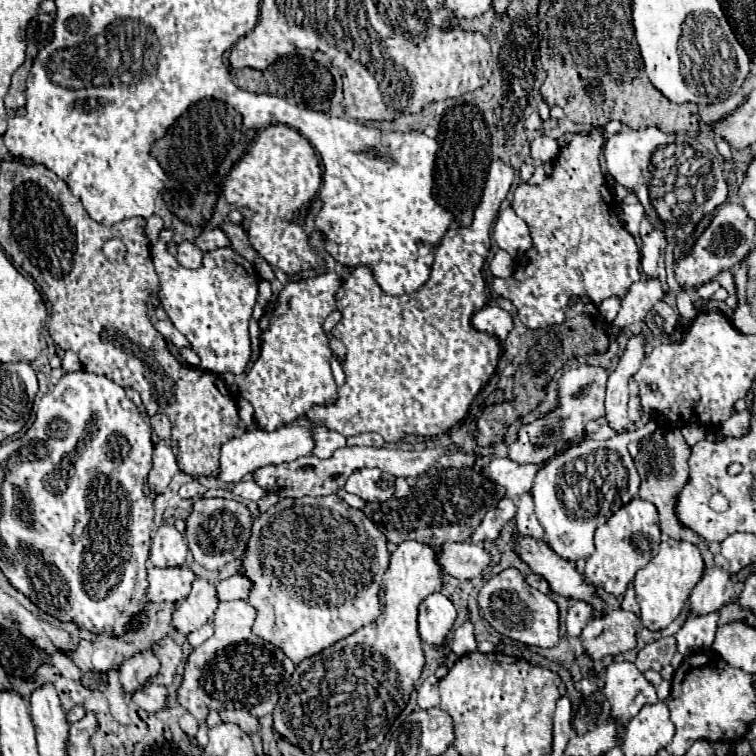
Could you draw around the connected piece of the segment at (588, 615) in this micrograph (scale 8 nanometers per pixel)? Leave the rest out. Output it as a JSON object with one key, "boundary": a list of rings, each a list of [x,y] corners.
{"boundary":[[[576,601],[566,615],[566,635],[568,637],[578,637],[582,629],[592,621],[592,607],[588,603]]]}

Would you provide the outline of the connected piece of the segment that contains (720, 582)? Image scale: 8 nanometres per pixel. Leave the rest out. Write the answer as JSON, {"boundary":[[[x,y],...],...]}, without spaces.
{"boundary":[[[714,567],[694,585],[688,597],[688,613],[696,617],[714,613],[722,605],[730,603],[732,597],[734,597],[734,583],[730,581],[730,575],[720,567]]]}

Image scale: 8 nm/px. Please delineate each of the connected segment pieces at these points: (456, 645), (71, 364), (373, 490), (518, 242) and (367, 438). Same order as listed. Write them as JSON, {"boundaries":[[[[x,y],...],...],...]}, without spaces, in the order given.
{"boundaries":[[[[470,613],[466,615],[464,623],[454,631],[452,635],[452,651],[456,655],[466,655],[472,653],[476,649],[476,641],[474,641],[474,625],[470,621]]],[[[68,351],[68,353],[62,357],[62,369],[64,369],[64,371],[80,371],[80,369],[82,369],[80,359],[78,359],[72,351]]],[[[358,469],[354,471],[344,489],[362,497],[364,501],[388,501],[394,493],[396,477],[378,469]]],[[[506,207],[498,213],[494,225],[494,241],[502,251],[510,253],[512,257],[520,257],[532,247],[526,223],[514,213],[512,207]]],[[[362,433],[362,435],[356,435],[356,437],[348,437],[348,445],[368,445],[368,447],[384,447],[384,439],[382,435],[378,433]]]]}

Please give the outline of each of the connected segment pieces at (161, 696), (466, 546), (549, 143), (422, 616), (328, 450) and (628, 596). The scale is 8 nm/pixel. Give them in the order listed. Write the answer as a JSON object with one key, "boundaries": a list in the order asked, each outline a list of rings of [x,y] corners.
{"boundaries":[[[[148,683],[146,687],[140,687],[134,695],[132,701],[140,705],[144,711],[162,711],[166,709],[166,699],[168,699],[168,689],[156,683]]],[[[470,541],[464,543],[444,543],[436,551],[436,561],[446,575],[460,581],[478,577],[490,563],[490,553],[482,545]]],[[[546,135],[532,141],[532,159],[544,163],[553,162],[559,155],[560,147],[555,140]]],[[[432,593],[420,603],[418,631],[422,641],[442,647],[456,619],[456,609],[448,597],[442,593]]],[[[318,427],[318,435],[314,435],[316,447],[314,455],[320,459],[330,459],[332,453],[340,447],[346,447],[346,437],[336,433],[336,431],[326,431],[324,427]]],[[[632,583],[628,585],[628,591],[624,593],[622,609],[626,609],[626,611],[632,611],[632,613],[636,613],[636,615],[638,615],[638,601],[636,601],[636,595],[634,595],[634,585],[632,585]]]]}

